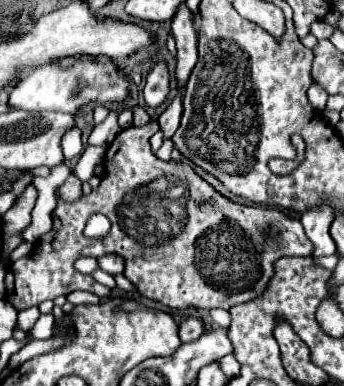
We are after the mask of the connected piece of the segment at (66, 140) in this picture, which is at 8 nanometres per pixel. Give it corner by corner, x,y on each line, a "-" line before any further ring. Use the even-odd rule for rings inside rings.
72,127
64,133
62,137
62,151
64,151
64,159
70,161
74,157
80,157
84,151
84,143
82,143
82,133
78,127

